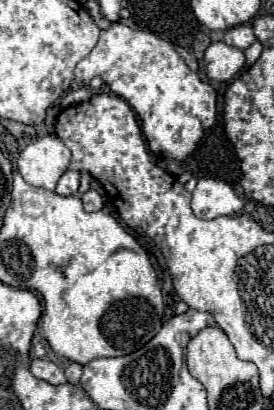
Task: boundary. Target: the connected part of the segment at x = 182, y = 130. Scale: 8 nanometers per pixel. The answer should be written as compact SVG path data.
M124 23L102 29L98 45L76 67L76 83L86 85L98 75L114 95L134 109L154 155L184 161L216 121L216 91L188 69L170 41L150 31L130 29Z

